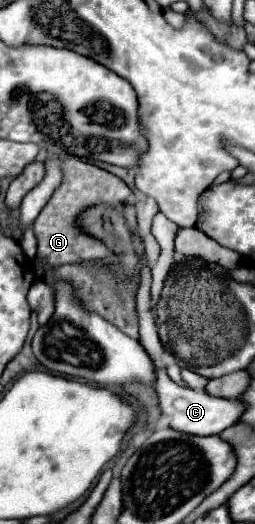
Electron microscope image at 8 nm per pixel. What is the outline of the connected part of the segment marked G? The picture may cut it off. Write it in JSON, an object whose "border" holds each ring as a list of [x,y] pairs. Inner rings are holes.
{"border":[[[76,157],[66,159],[62,169],[64,169],[62,185],[54,191],[52,199],[48,201],[48,205],[42,209],[42,213],[36,217],[36,221],[32,225],[36,239],[38,239],[38,255],[36,255],[40,261],[40,265],[36,265],[36,277],[38,279],[44,277],[46,269],[56,267],[56,265],[86,263],[92,259],[108,257],[110,251],[98,239],[78,231],[76,219],[84,209],[88,209],[94,203],[120,205],[120,203],[128,201],[132,195],[132,191],[128,189],[128,185],[120,177],[116,177],[116,175],[112,175],[112,173],[92,165],[92,163],[84,163]]]}

